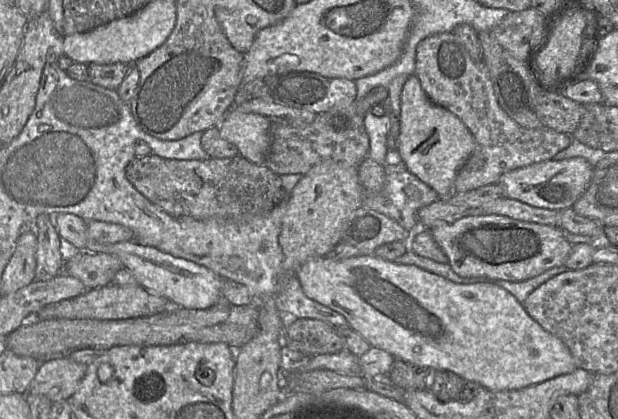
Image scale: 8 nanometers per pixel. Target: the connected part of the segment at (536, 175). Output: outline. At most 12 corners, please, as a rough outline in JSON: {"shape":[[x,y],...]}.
{"shape":[[582,157],[503,174],[505,197],[561,211],[593,174]]}

